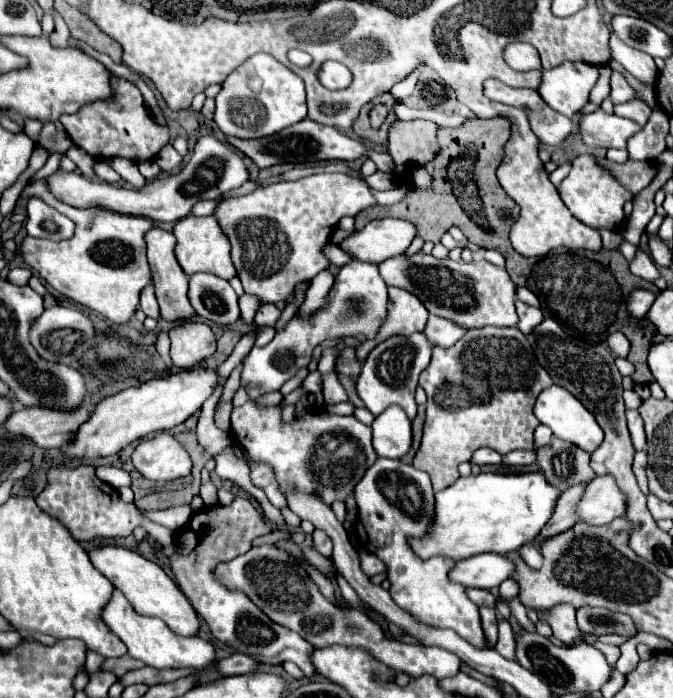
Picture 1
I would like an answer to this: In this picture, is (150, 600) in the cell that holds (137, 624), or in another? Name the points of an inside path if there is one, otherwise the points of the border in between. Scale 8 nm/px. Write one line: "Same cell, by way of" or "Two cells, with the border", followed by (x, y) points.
Two cells, with the border (114, 588), (120, 589), (125, 594), (125, 597), (137, 613), (147, 617), (162, 619), (169, 626), (169, 629), (177, 633), (177, 635), (193, 637)

